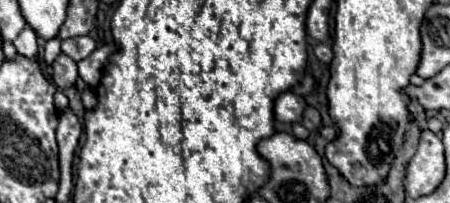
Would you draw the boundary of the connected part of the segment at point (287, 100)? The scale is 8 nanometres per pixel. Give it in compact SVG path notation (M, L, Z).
M284 92L278 96L276 106L274 106L274 114L278 122L302 122L302 112L306 108L306 100L302 96L296 96L292 92Z

